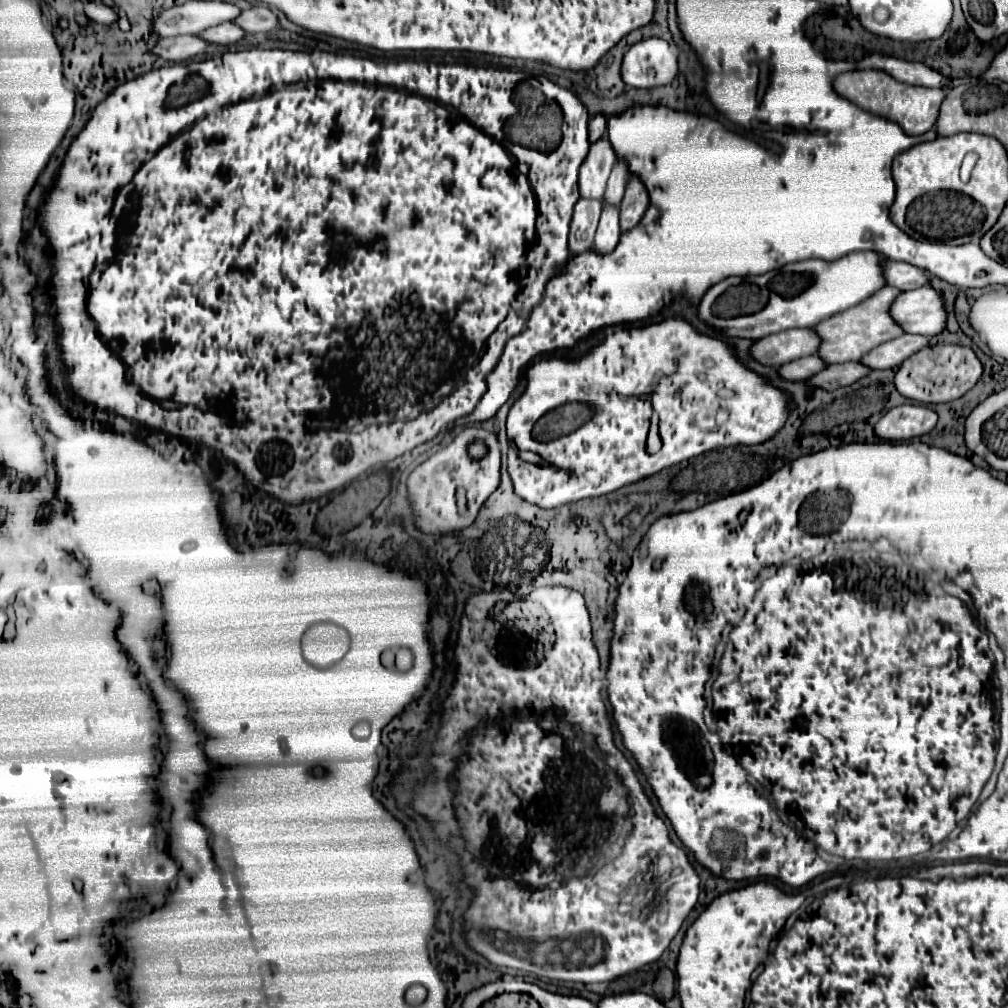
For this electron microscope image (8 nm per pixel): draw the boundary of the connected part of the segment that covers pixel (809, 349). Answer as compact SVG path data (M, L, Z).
M791 328L757 340L751 348L755 360L769 366L781 366L791 360L817 354L821 338L813 328Z

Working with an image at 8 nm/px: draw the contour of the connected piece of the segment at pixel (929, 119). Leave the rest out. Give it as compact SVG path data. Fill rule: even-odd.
M883 70L843 72L835 78L833 86L835 86L837 94L851 100L855 106L859 106L859 108L863 108L875 116L897 122L905 130L905 134L911 134L911 136L925 134L935 126L937 116L939 116L939 108L945 100L945 92L941 88L923 88L923 86L901 84Z

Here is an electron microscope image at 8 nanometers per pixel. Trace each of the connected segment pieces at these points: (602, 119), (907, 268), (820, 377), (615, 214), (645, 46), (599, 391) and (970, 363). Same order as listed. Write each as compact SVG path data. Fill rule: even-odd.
M601 112L593 114L593 116L589 118L589 140L595 142L597 138L601 138L601 136L607 132L605 126L607 126L607 116L601 114Z
M885 260L885 278L889 286L897 286L899 290L915 290L929 284L929 276L925 274L925 270L907 262L893 260Z
M843 362L843 364L831 364L821 374L815 374L809 378L809 386L817 386L823 390L837 390L841 386L849 386L857 382L859 378L867 376L871 372L869 366L863 366L861 362Z
M601 200L601 202L603 202L603 210L601 210L601 220L595 232L595 250L605 254L613 250L613 246L617 246L621 228L619 228L619 208L609 204L607 200Z
M645 38L627 50L621 74L633 88L663 86L677 76L677 58L663 38Z
M669 316L659 324L647 324L637 328L621 328L605 336L605 340L585 352L579 358L543 358L541 364L533 364L527 374L527 386L520 398L511 406L506 420L509 440L517 450L529 450L543 458L543 462L527 462L509 458L509 476L515 486L515 494L539 508L557 508L583 498L603 496L615 492L617 488L657 474L659 470L699 456L707 450L729 448L729 446L755 446L773 438L789 420L791 396L773 386L765 376L749 370L739 358L737 350L721 338L697 332L681 316ZM565 402L589 402L595 406L595 416L575 430L571 436L561 436L557 440L539 442L531 436L533 424L549 410ZM719 410L727 412L727 420L719 422ZM651 416L659 416L659 434L663 448L657 454L647 452L647 432Z
M927 346L905 360L894 376L894 385L905 398L921 404L951 402L969 392L981 378L983 366L977 354L967 346Z

